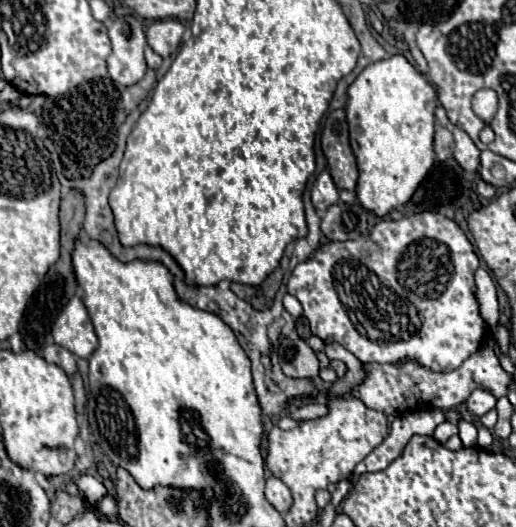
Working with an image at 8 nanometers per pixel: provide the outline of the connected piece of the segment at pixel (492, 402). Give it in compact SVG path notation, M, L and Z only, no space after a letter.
M474 390L466 400L466 406L474 416L482 416L496 406L496 396L492 396L488 390Z

